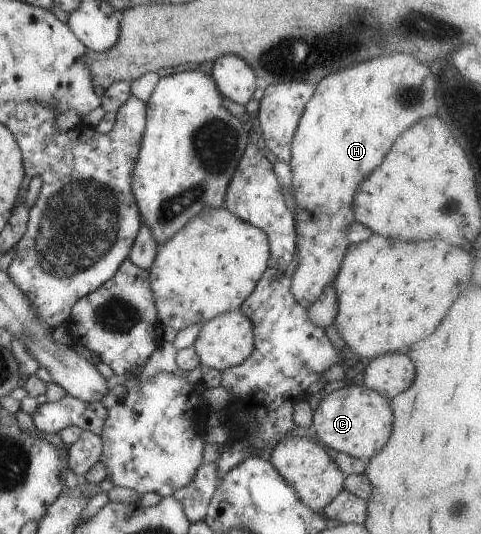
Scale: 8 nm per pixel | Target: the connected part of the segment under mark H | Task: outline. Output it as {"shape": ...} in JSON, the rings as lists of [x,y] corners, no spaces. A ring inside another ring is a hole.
{"shape":[[[389,55],[373,61],[363,61],[353,67],[345,67],[339,73],[327,75],[316,84],[315,93],[305,106],[292,141],[290,167],[293,181],[293,196],[297,211],[294,222],[299,234],[297,253],[299,263],[292,277],[291,293],[308,308],[323,293],[327,284],[332,284],[347,253],[348,243],[345,231],[355,222],[353,199],[359,183],[383,163],[395,139],[413,123],[423,117],[437,115],[435,89],[437,79],[427,65],[419,63],[413,55]]]}

